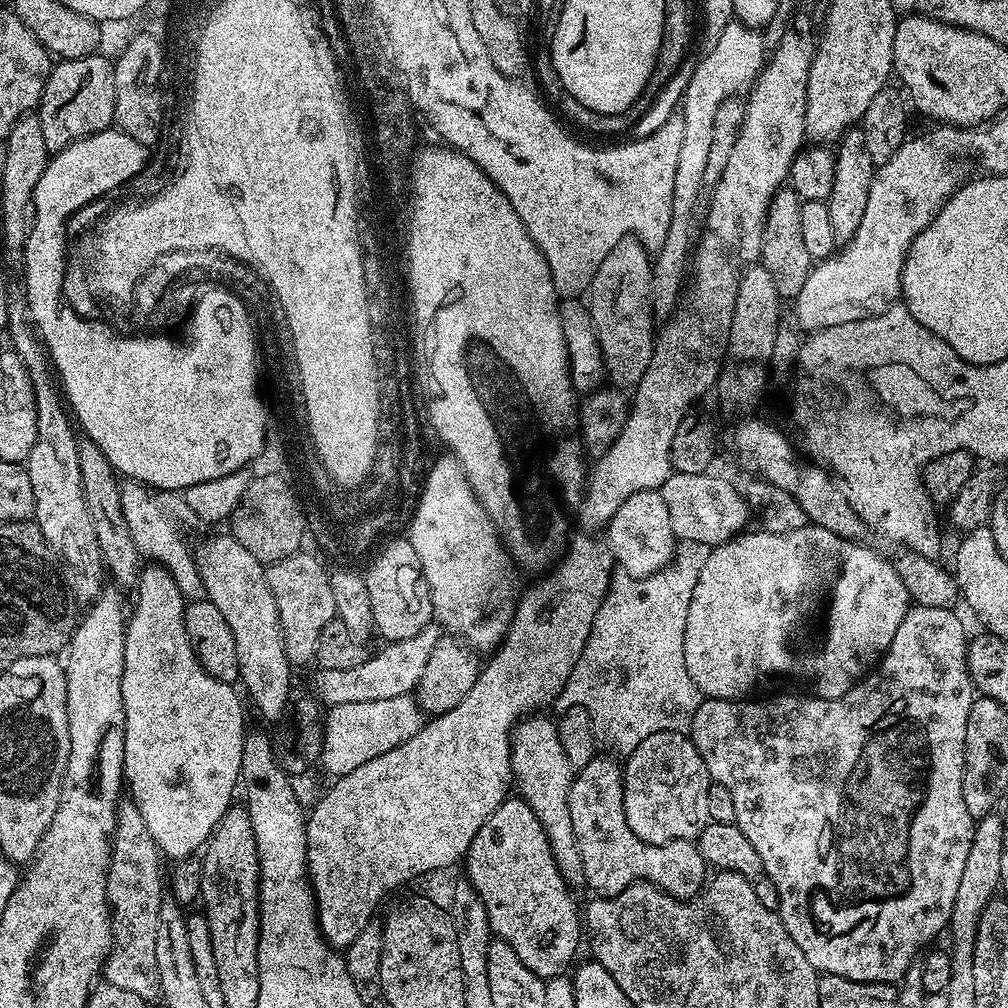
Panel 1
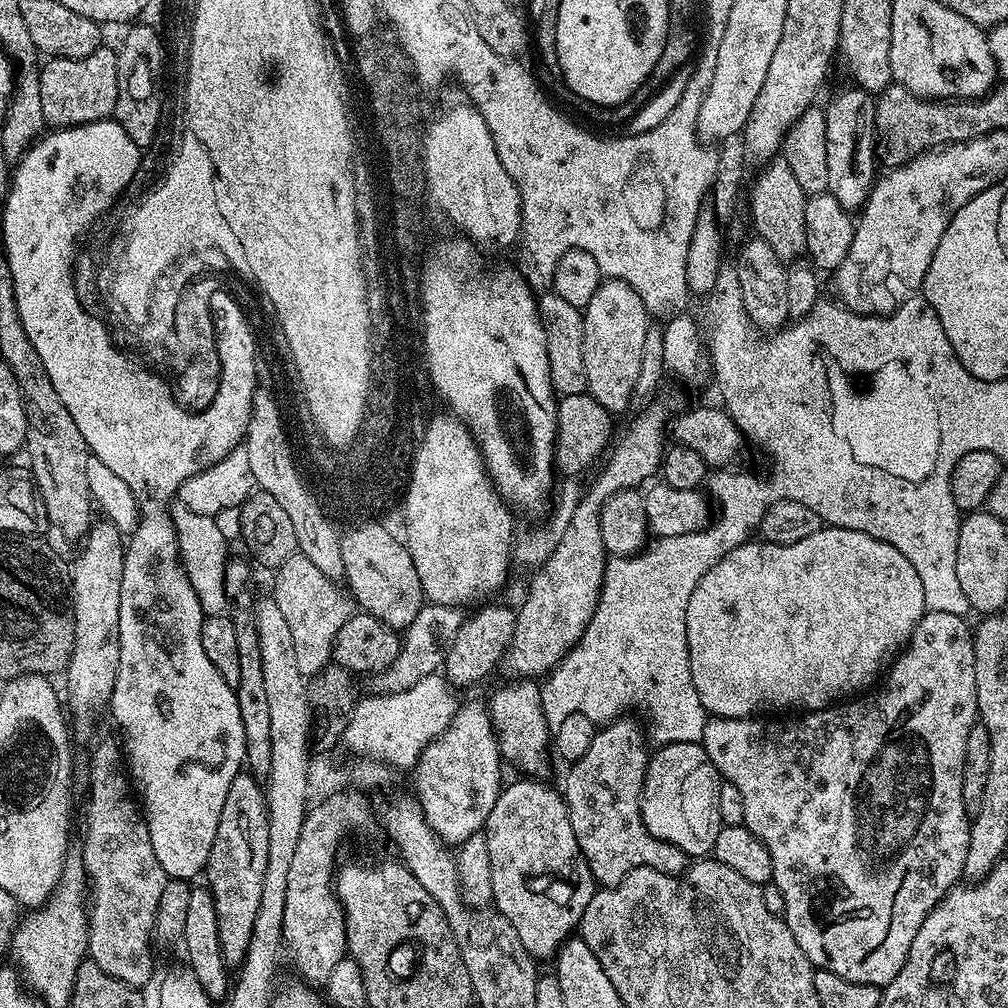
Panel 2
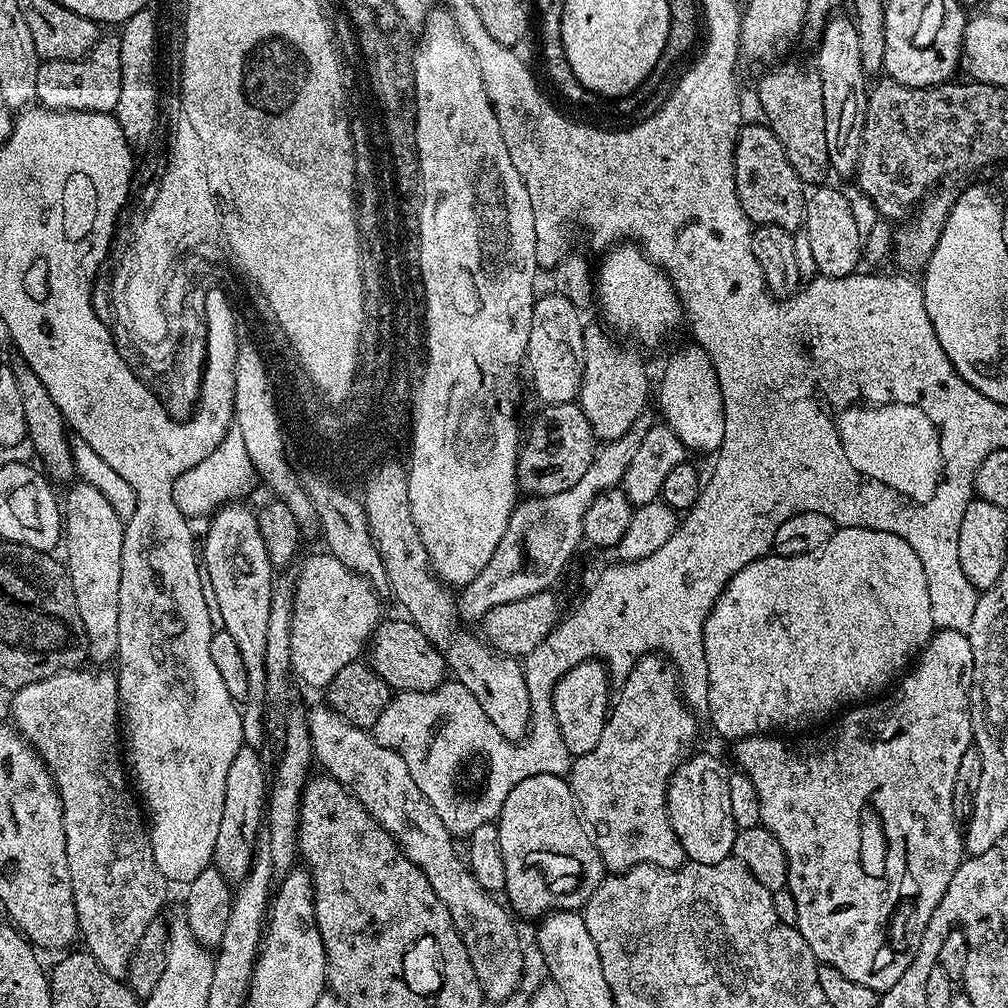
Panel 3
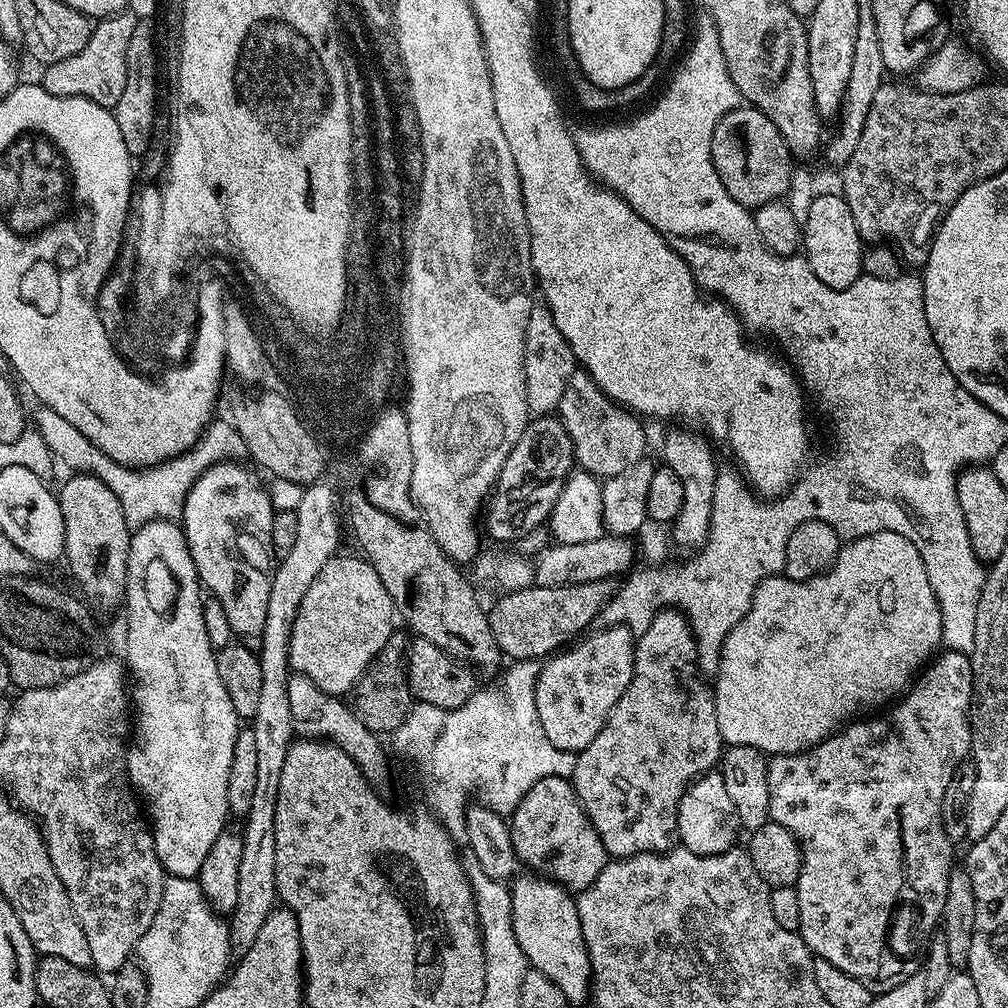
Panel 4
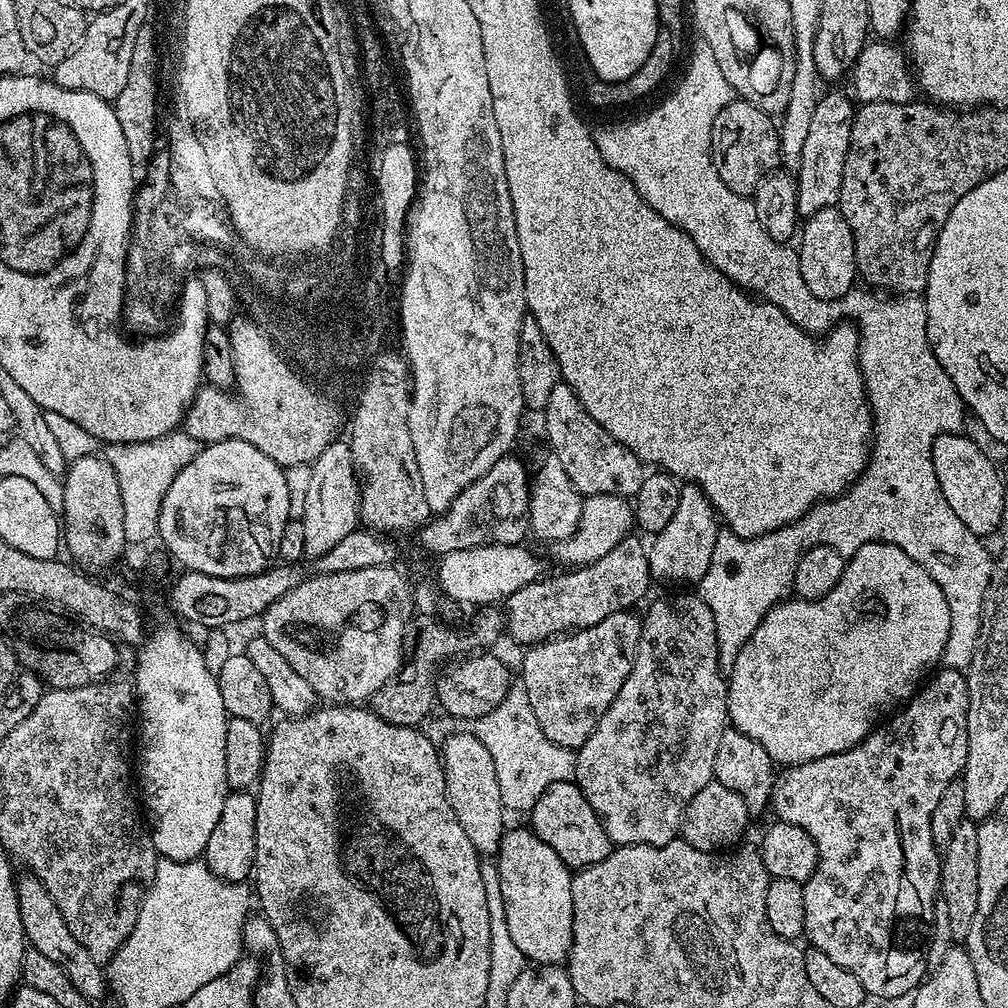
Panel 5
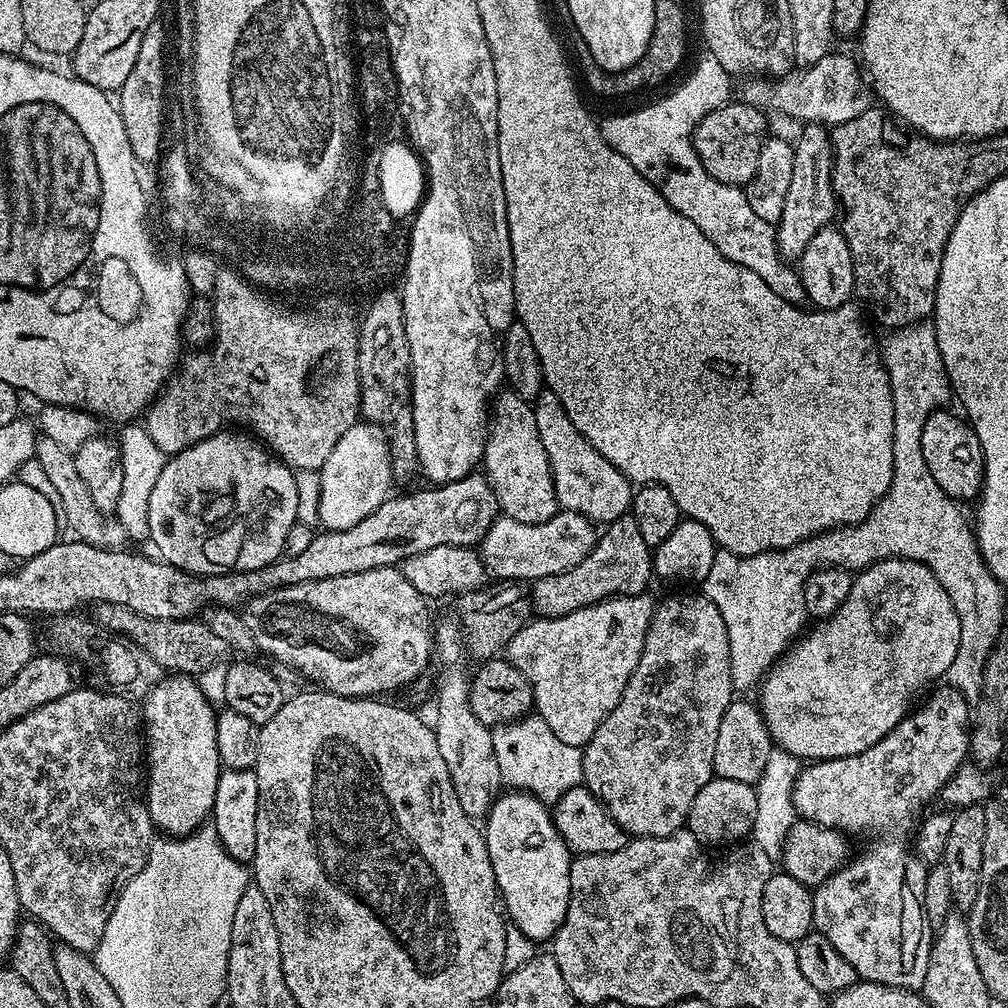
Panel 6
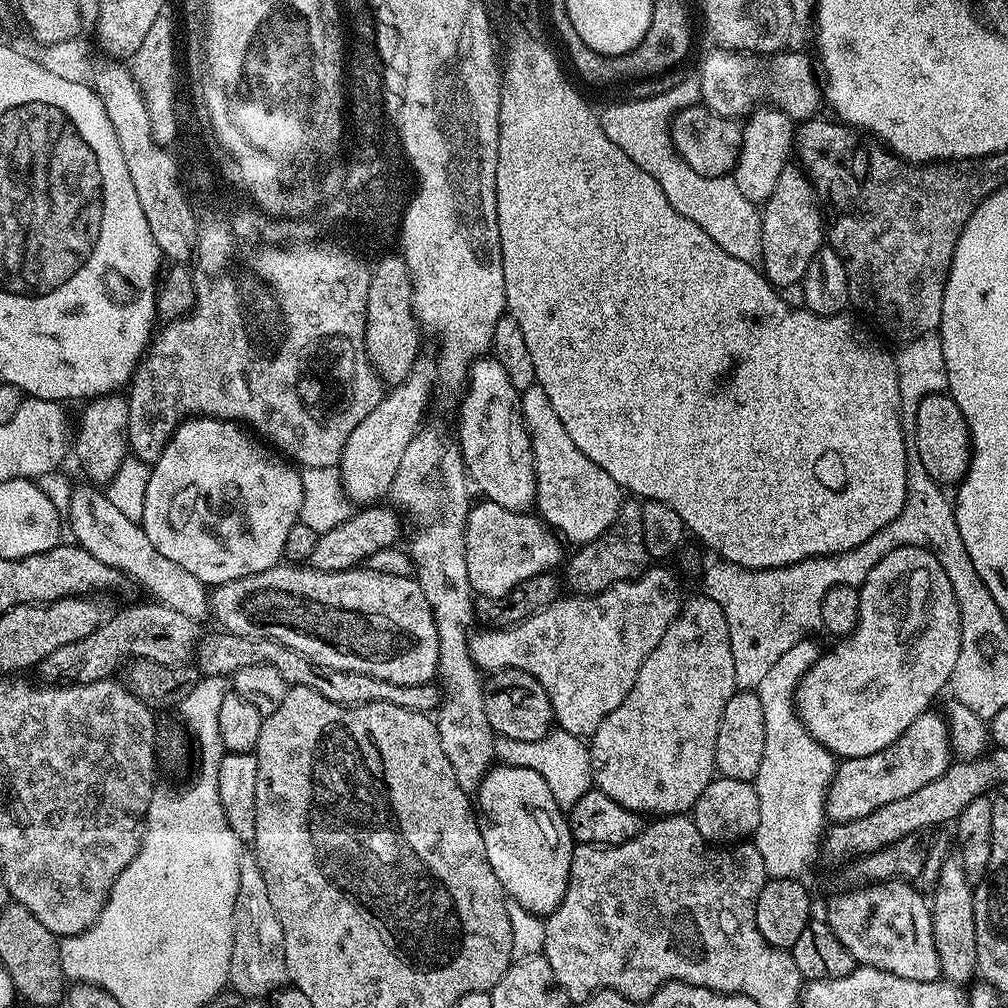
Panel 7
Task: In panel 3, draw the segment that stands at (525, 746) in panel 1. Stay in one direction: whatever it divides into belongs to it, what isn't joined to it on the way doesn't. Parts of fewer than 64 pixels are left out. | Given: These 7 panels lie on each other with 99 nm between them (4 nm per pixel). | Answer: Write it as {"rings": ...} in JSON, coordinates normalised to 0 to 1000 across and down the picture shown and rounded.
{"rings":[[[420,540],[413,544],[413,552],[409,552],[409,544],[401,544],[401,548],[405,548],[405,552],[380,554],[387,587],[393,590],[394,597],[405,606],[402,607],[404,614],[413,619],[427,638],[439,647],[447,670],[448,667],[452,670],[449,671],[451,678],[462,681],[462,685],[474,692],[474,700],[478,700],[482,712],[490,716],[490,724],[494,724],[494,728],[503,734],[519,735],[526,720],[526,688],[522,686],[519,658],[513,652],[500,651],[492,646],[475,630],[472,632],[468,625],[448,627],[453,594],[449,584],[429,566]]]}

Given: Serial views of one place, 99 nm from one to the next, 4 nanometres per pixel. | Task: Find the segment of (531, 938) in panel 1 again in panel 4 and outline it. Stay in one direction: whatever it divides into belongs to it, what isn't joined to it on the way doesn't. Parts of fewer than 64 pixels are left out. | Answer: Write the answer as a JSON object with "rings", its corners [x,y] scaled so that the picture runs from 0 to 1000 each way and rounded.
{"rings":[[[559,770],[530,776],[530,780],[522,784],[522,792],[518,792],[508,806],[506,820],[513,854],[524,860],[521,862],[551,873],[568,887],[580,885],[604,855],[597,831],[593,831],[571,785]]]}

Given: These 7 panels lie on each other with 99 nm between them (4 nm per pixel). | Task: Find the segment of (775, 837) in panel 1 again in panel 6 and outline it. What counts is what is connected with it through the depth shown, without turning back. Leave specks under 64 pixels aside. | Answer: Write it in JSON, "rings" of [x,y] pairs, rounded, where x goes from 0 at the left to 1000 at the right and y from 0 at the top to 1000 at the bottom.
{"rings":[[[930,682],[916,697],[906,701],[897,714],[891,716],[891,720],[887,720],[879,732],[867,736],[863,744],[826,754],[799,757],[786,785],[791,811],[827,821],[834,827],[862,825],[869,829],[869,833],[863,834],[850,849],[848,846],[827,867],[823,867],[819,875],[809,881],[806,886],[806,919],[824,935],[827,942],[831,942],[831,946],[835,946],[843,958],[847,958],[853,972],[884,980],[916,981],[921,957],[919,929],[917,933],[917,896],[913,893],[915,879],[919,879],[921,861],[903,840],[902,830],[901,833],[897,830],[901,825],[901,816],[910,813],[909,805],[920,794],[928,795],[932,791],[940,773],[962,750],[961,695],[949,683],[936,682]]]}

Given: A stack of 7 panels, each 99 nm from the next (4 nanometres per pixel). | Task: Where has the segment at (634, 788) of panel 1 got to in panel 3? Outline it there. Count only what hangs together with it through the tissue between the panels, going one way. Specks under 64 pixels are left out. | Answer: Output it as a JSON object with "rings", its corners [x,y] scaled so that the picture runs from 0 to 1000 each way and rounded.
{"rings":[[[692,746],[675,757],[663,775],[663,811],[686,856],[711,857],[726,849],[732,824],[728,808],[724,808],[723,767],[718,766],[718,758],[712,751]]]}

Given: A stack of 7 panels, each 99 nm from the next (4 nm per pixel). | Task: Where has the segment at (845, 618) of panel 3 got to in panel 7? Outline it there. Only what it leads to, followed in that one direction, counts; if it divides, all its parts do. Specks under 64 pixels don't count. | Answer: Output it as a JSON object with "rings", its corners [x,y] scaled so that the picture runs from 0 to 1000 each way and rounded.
{"rings":[[[899,542],[883,546],[883,550],[879,550],[879,554],[875,554],[875,558],[871,558],[867,562],[867,565],[863,565],[857,578],[852,580],[852,585],[853,600],[851,601],[849,624],[832,636],[833,643],[814,649],[808,657],[808,661],[804,661],[804,665],[798,668],[793,681],[790,682],[790,706],[794,709],[794,715],[802,722],[806,731],[813,738],[819,740],[826,750],[839,754],[855,752],[859,748],[871,748],[871,744],[879,744],[879,740],[883,740],[888,734],[895,732],[895,728],[899,728],[899,720],[903,720],[903,716],[907,716],[907,712],[911,712],[916,706],[922,705],[928,699],[925,697],[928,696],[929,689],[936,683],[938,686],[941,682],[946,669],[946,657],[950,657],[952,648],[952,606],[950,597],[946,593],[946,581],[938,569],[938,565],[935,565],[929,551],[921,545]]]}

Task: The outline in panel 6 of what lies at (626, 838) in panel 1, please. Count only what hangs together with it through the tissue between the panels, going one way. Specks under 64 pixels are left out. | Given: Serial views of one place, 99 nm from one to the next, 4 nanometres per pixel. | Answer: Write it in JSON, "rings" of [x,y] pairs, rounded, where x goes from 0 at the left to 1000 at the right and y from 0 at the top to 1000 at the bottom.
{"rings":[[[679,587],[676,591],[663,591],[652,598],[647,604],[647,616],[641,629],[641,637],[637,649],[633,653],[633,661],[629,661],[629,669],[625,669],[625,677],[609,704],[593,720],[589,732],[580,738],[579,747],[579,776],[578,781],[584,782],[588,788],[595,791],[595,797],[607,809],[609,815],[617,819],[624,830],[633,829],[664,829],[676,824],[682,818],[685,800],[688,800],[688,792],[692,792],[692,784],[700,780],[700,776],[708,773],[708,736],[712,736],[712,716],[728,693],[728,684],[724,673],[724,639],[720,633],[720,617],[716,617],[716,609],[712,609],[712,601],[704,597],[696,589],[690,591],[687,587]]]}

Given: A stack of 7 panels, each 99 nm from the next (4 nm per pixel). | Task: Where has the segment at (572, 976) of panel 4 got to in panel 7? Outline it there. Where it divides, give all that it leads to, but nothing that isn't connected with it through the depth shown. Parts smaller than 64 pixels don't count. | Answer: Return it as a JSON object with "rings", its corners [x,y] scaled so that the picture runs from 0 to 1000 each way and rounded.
{"rings":[[[493,757],[484,763],[484,766],[478,772],[475,782],[470,787],[470,801],[474,807],[476,815],[476,826],[478,827],[478,839],[482,839],[482,851],[486,851],[486,860],[490,862],[490,867],[494,870],[494,875],[500,881],[500,888],[509,898],[521,901],[524,905],[529,905],[535,911],[542,911],[558,895],[562,887],[562,879],[565,871],[565,855],[567,854],[567,842],[569,834],[567,824],[563,822],[563,811],[561,803],[554,800],[550,788],[546,788],[546,780],[534,764],[522,764],[518,760],[506,760],[505,758]]]}

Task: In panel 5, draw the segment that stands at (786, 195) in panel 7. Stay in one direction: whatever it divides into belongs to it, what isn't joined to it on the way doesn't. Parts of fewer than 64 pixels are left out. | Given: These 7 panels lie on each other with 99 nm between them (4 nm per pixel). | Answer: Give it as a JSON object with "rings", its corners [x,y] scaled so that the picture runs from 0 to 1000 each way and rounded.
{"rings":[[[833,91],[814,94],[813,100],[808,105],[808,114],[804,120],[804,130],[800,142],[796,144],[796,161],[794,168],[788,173],[790,180],[790,199],[795,215],[801,216],[816,206],[828,206],[833,201],[835,188],[835,173],[839,165],[839,153],[843,149],[843,133],[845,132],[845,117],[847,114],[847,99],[844,94],[836,95]]]}

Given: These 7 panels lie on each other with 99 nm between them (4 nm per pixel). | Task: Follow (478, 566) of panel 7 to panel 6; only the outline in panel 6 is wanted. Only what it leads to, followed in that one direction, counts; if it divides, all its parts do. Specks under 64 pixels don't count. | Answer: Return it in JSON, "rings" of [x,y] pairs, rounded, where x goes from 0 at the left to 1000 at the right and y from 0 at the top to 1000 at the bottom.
{"rings":[[[560,506],[550,514],[533,520],[514,518],[496,510],[476,537],[474,547],[481,564],[487,570],[489,567],[493,576],[531,577],[543,571],[564,567],[573,562],[573,558],[577,558],[577,554],[581,554],[590,544],[592,535],[593,528],[588,517],[572,508]]]}

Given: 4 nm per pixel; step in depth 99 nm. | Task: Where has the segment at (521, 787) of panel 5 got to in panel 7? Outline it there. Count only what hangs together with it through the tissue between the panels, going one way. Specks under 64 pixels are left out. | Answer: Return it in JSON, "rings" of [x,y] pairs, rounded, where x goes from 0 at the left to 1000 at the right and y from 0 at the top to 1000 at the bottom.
{"rings":[[[549,724],[543,730],[530,736],[514,736],[513,734],[493,733],[492,754],[506,760],[518,760],[522,764],[534,764],[538,772],[546,780],[546,788],[554,796],[558,803],[565,803],[577,788],[588,781],[587,776],[587,754],[583,751],[584,739],[576,731]]]}

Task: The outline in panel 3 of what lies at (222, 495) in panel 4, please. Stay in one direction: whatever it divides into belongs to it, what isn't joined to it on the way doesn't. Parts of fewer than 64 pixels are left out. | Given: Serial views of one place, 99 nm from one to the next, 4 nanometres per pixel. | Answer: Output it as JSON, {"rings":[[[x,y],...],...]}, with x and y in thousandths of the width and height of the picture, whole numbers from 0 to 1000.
{"rings":[[[238,498],[222,501],[209,513],[210,521],[206,524],[202,536],[200,532],[200,565],[204,570],[205,582],[212,585],[216,593],[216,606],[220,609],[220,624],[232,633],[232,638],[240,648],[244,660],[244,670],[248,680],[245,694],[241,695],[238,711],[240,728],[245,741],[261,743],[262,738],[262,702],[264,703],[264,628],[268,613],[268,593],[272,582],[272,564],[264,550],[264,538],[256,526],[254,508]]]}

